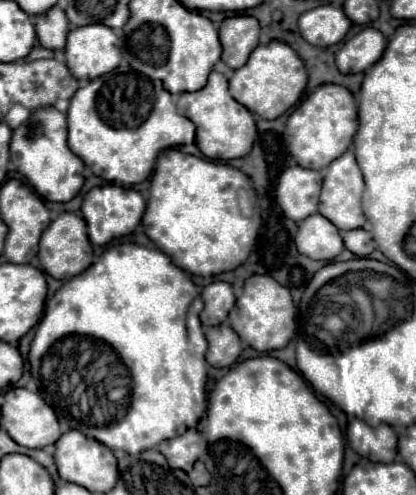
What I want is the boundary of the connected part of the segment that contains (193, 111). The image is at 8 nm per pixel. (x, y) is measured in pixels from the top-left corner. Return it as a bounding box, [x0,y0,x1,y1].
[178,71,256,159]

